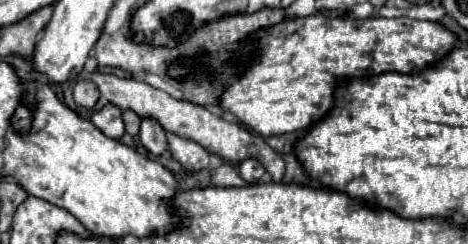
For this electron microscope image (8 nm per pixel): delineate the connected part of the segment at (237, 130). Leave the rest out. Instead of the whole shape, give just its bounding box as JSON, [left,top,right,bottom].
[88,72,284,182]

